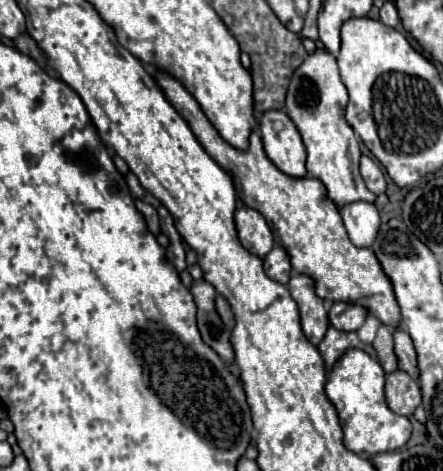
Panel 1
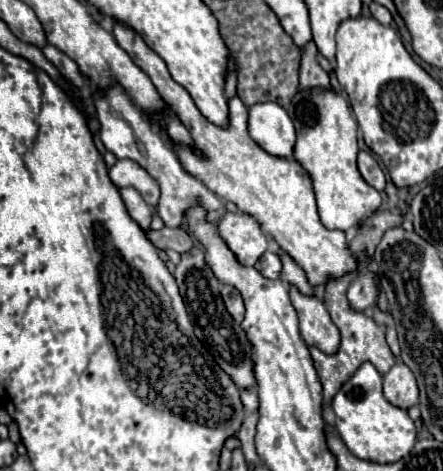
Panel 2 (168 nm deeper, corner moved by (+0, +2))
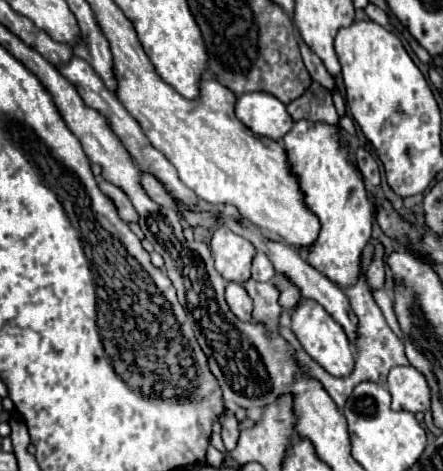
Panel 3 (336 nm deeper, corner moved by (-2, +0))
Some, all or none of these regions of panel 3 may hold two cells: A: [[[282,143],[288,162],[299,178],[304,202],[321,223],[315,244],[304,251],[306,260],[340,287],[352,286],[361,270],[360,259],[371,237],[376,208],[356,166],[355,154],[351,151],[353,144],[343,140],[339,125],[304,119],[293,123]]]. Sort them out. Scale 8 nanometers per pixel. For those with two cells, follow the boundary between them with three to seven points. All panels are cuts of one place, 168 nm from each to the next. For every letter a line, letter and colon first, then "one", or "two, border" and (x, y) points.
A: one

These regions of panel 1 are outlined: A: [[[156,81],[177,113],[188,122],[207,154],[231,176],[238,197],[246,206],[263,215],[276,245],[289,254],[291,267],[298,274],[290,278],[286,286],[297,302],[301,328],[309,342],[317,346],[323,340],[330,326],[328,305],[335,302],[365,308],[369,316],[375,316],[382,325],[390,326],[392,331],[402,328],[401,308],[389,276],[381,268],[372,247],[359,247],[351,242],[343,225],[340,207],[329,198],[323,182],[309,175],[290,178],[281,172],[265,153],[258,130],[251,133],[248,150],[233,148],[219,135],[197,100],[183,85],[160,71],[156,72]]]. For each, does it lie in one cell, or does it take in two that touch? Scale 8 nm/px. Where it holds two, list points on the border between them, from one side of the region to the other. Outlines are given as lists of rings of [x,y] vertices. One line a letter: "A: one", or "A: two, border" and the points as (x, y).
A: two, border (298, 273), (306, 273), (312, 279), (315, 292), (328, 304)

